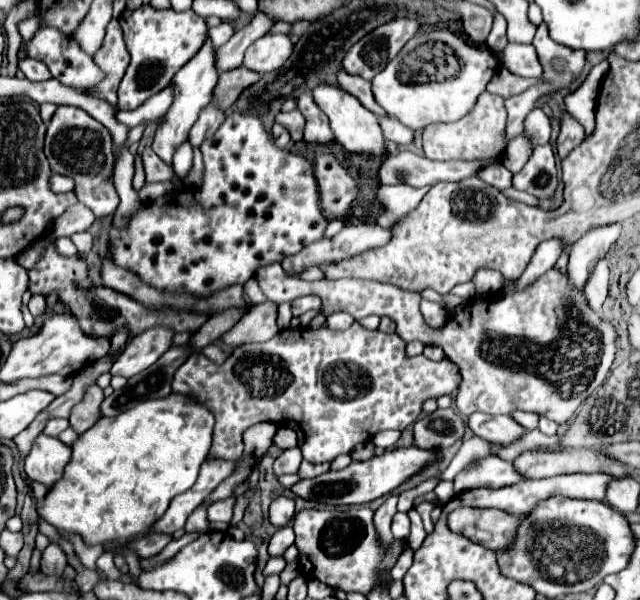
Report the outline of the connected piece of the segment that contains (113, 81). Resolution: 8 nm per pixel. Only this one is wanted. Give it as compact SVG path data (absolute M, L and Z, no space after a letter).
M112 19L108 23L104 43L102 43L100 51L96 51L94 61L100 65L100 69L104 69L106 77L92 91L92 95L116 105L116 91L118 91L118 85L120 85L120 81L126 73L126 67L130 63L130 55L126 51L124 39L122 39L122 29L118 25L118 19Z

